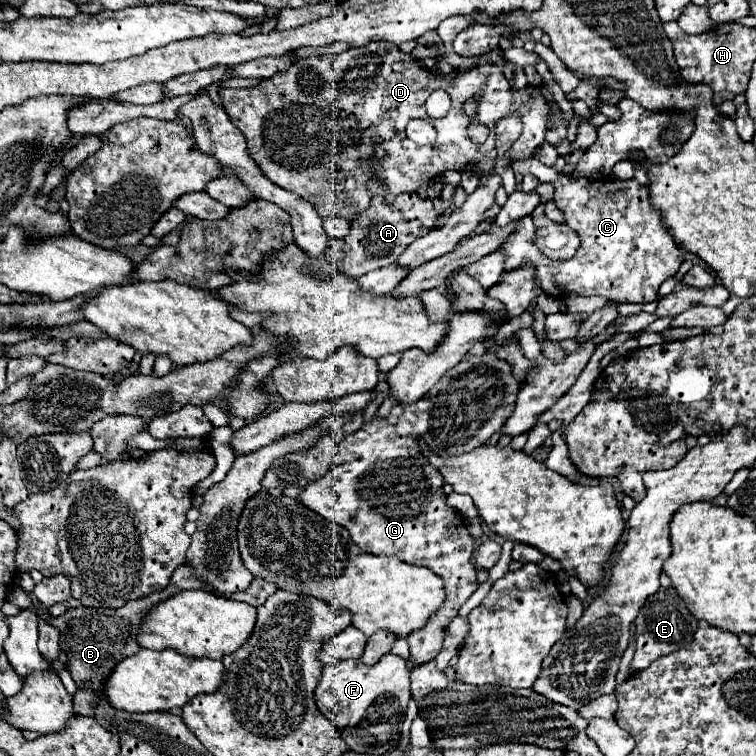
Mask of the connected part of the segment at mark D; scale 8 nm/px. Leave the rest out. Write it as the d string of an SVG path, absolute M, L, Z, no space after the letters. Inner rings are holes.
M387 43L383 49L387 51L367 53L363 49L363 55L355 55L347 49L341 55L297 59L289 69L279 71L269 79L261 79L259 85L245 89L219 89L227 115L247 139L249 155L275 185L301 197L321 197L331 189L355 191L349 195L347 209L341 205L339 197L335 197L333 203L323 205L323 209L331 215L353 215L353 211L361 213L369 209L371 199L363 185L367 171L377 171L379 177L387 181L387 203L393 203L399 193L415 193L421 185L437 179L447 169L463 171L481 161L487 161L491 167L495 159L495 125L509 113L517 111L525 127L525 141L517 141L511 147L513 159L531 157L545 141L549 107L537 87L529 87L529 93L527 89L511 93L511 85L505 75L483 57L476 60L469 75L451 73L437 77L431 71L423 71L417 59L401 61L403 51L399 47ZM433 89L445 89L451 95L453 105L447 117L433 119L433 125L437 127L437 141L421 147L407 139L405 125L415 117L429 119L423 103ZM470 99L479 101L477 121L491 129L489 139L481 145L475 145L469 139L467 125L471 119L461 113L461 103ZM375 145L383 145L385 149L381 163L375 161ZM343 163L351 163L351 169L343 171ZM347 173L351 173L351 179L341 177Z

